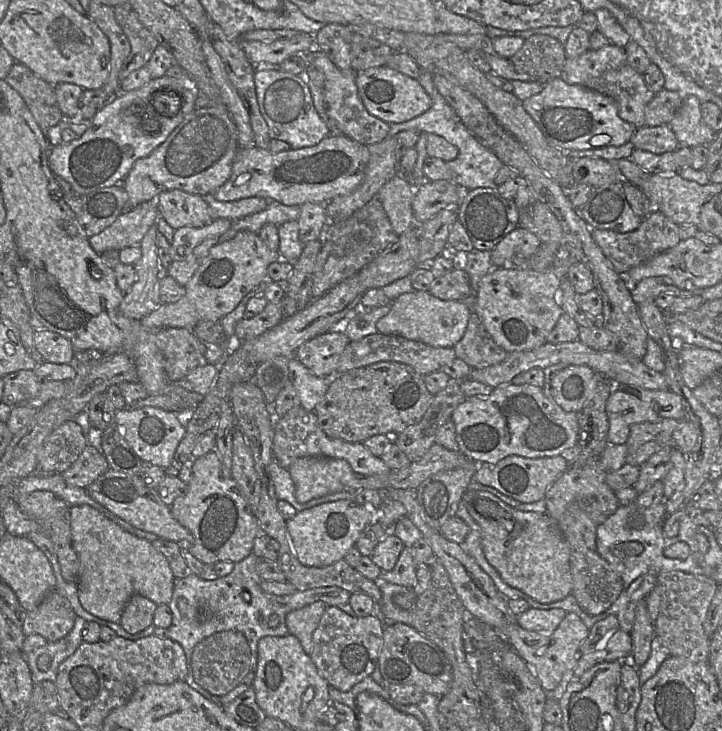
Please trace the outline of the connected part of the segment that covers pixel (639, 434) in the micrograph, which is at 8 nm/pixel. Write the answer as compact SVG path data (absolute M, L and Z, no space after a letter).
M641 422L630 427L626 442L626 464L640 467L662 448L652 435L652 422Z

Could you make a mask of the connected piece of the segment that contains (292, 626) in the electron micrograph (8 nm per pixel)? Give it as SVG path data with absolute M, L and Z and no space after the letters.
M316 601L286 615L289 634L300 641L304 651L309 655L312 650L313 633L327 607L328 605L323 601Z

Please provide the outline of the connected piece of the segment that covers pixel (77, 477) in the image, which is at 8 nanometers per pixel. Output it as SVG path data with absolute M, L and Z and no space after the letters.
M88 444L77 460L61 474L67 484L86 488L108 469L102 452Z

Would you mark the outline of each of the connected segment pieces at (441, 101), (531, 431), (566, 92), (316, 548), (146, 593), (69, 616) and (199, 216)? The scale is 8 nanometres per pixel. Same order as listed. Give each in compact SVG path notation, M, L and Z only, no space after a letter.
M422 69L422 73L417 80L431 97L431 108L409 121L390 124L388 137L393 137L397 133L405 130L415 130L421 133L427 132L442 136L459 150L459 154L454 160L446 162L453 172L452 181L455 184L460 186L464 191L476 188L497 188L498 186L495 184L494 178L504 163L491 150L483 146L482 143L464 126L452 107L437 90L431 73Z
M510 382L493 388L486 396L468 397L454 410L451 420L455 425L459 452L477 463L497 463L509 455L527 458L556 456L577 445L578 441L578 413L564 411L544 394L542 388L530 384Z
M560 77L544 85L543 90L523 101L523 106L547 140L563 151L581 151L605 146L622 146L631 141L636 127L620 118L616 101L582 85L571 85Z
M337 500L298 511L287 521L287 530L300 563L322 568L344 559L362 531L374 521L375 512L357 500Z
M87 504L70 507L70 524L73 547L79 560L78 597L86 611L98 618L119 623L125 605L134 594L142 595L157 605L170 603L175 577L168 560L152 542L131 534Z
M53 590L36 609L23 611L22 629L26 636L40 635L47 642L56 642L72 630L76 617L69 600Z
M174 189L160 193L155 200L159 215L174 229L202 227L213 221L203 196Z

